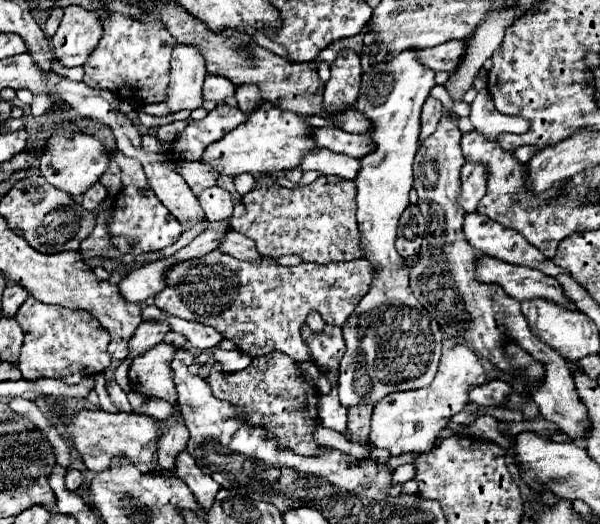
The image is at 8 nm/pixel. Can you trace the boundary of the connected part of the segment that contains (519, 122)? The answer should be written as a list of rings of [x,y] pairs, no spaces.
[[[481,89],[475,97],[475,101],[471,103],[469,119],[477,131],[481,131],[485,137],[491,137],[491,139],[495,139],[497,135],[501,135],[505,131],[509,131],[509,133],[527,131],[527,121],[523,117],[509,117],[495,109],[487,89]]]

